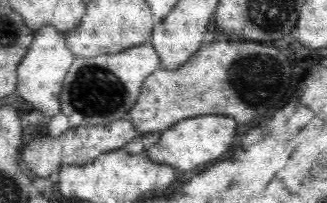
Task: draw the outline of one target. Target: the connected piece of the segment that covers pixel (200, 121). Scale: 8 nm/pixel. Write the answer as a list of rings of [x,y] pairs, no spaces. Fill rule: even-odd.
[[[226,114],[190,116],[178,120],[162,131],[157,141],[147,149],[147,154],[150,159],[162,165],[178,168],[180,172],[193,172],[194,169],[200,169],[202,165],[210,165],[210,161],[221,160],[222,155],[226,155],[232,145],[234,133],[236,133],[234,117]]]

